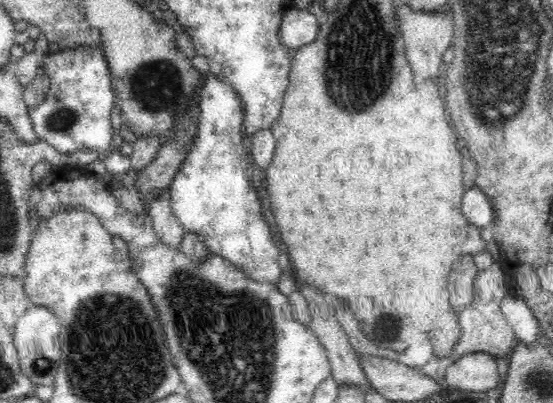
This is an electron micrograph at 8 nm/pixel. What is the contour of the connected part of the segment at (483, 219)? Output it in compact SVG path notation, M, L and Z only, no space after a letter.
M477 186L464 191L462 214L469 224L479 230L493 226L498 221L498 212L495 211L489 195Z

